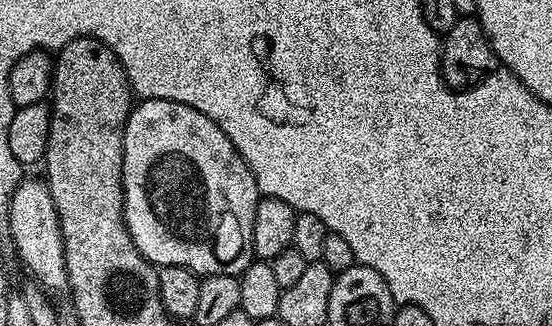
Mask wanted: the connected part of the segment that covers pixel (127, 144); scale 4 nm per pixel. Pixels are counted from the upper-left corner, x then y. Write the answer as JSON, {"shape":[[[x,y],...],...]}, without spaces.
{"shape":[[[141,99],[130,110],[123,137],[121,188],[125,194],[125,227],[141,256],[154,267],[179,265],[199,277],[240,276],[254,262],[257,182],[227,133],[211,117],[199,113],[199,109],[191,109],[191,105],[179,101]]]}

